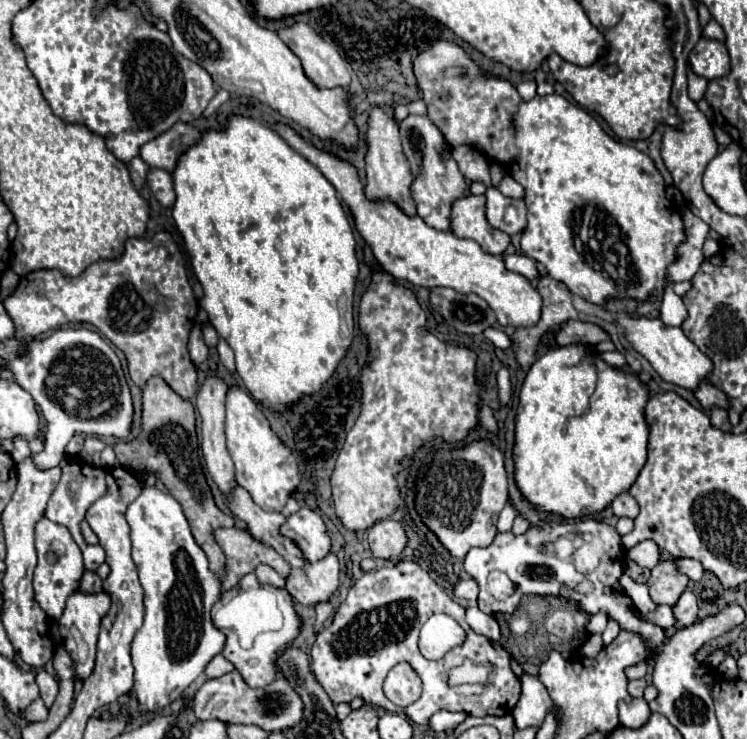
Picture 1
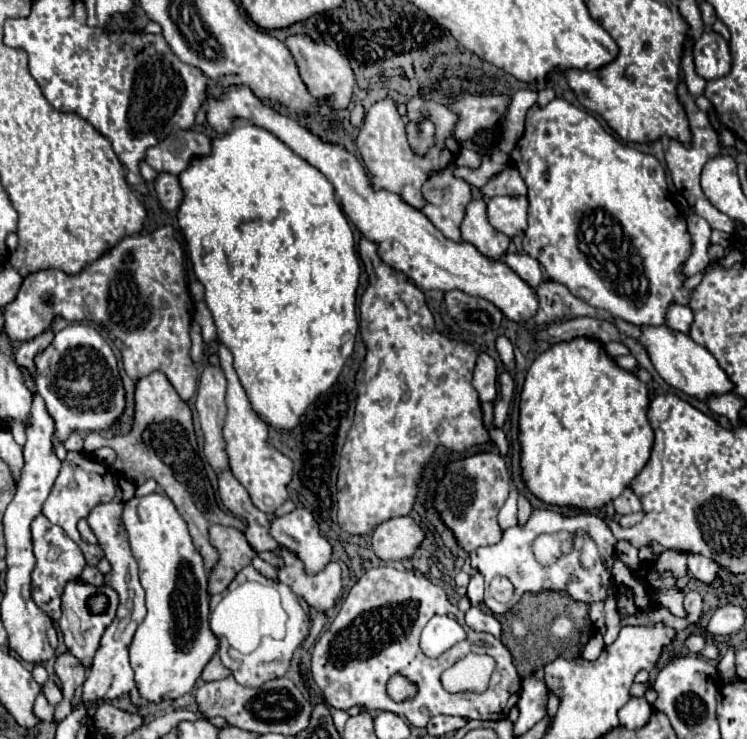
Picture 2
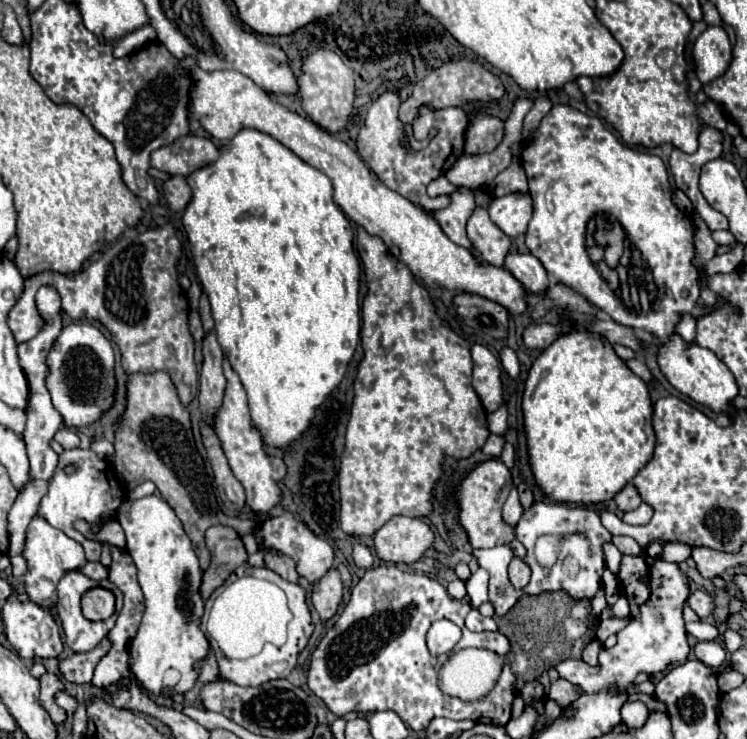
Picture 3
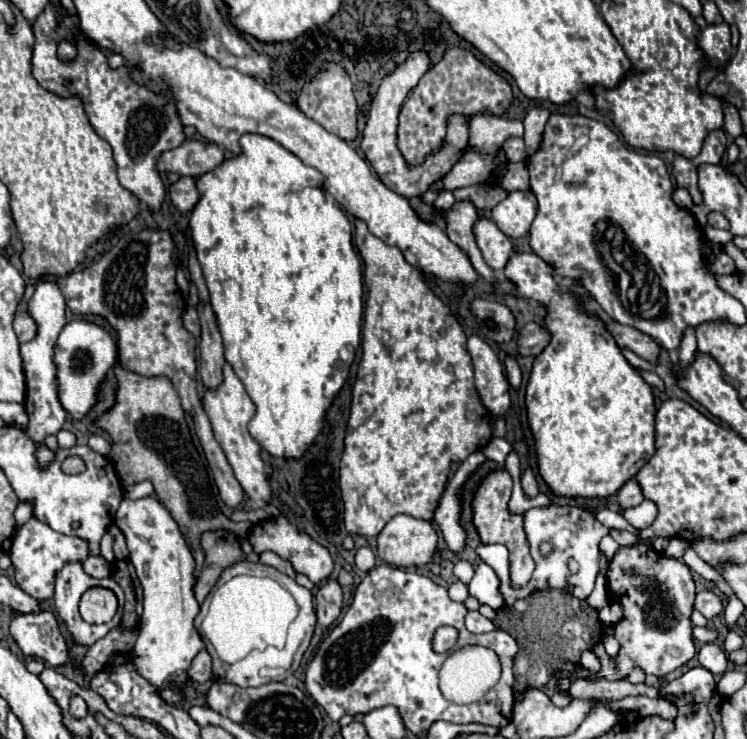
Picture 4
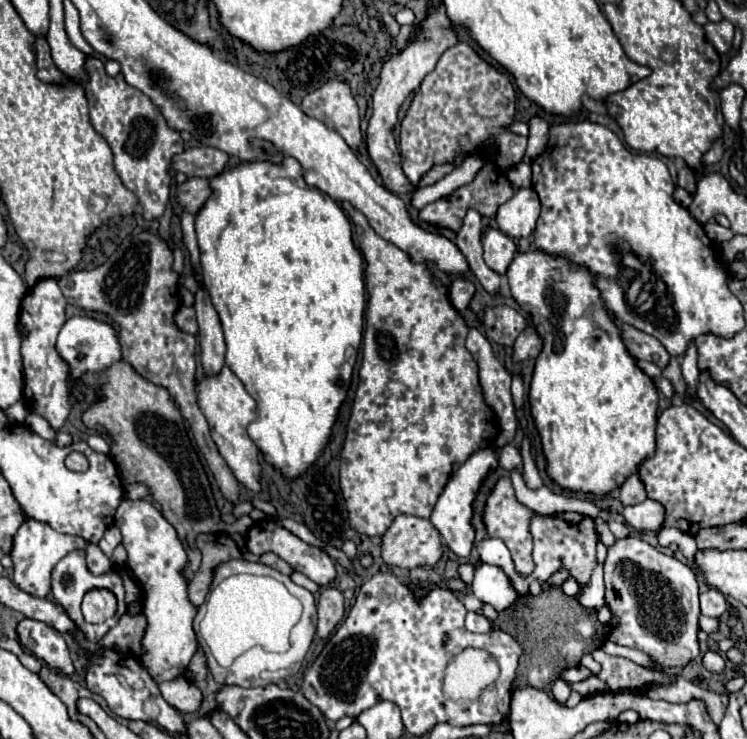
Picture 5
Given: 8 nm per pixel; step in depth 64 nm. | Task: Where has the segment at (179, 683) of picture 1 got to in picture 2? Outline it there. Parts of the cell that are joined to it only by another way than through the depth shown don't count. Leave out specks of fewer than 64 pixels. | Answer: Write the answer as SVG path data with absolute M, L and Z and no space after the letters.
M152 492L130 500L124 508L124 526L140 568L148 608L130 644L136 688L148 702L176 700L194 688L204 666L218 650L218 638L208 624L210 594L204 560L192 544L184 518L166 494Z

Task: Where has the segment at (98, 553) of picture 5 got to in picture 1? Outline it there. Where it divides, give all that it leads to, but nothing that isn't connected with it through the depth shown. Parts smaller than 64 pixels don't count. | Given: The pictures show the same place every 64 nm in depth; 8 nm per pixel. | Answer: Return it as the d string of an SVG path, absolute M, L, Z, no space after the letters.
M84 572L82 582L80 582L80 590L86 594L98 594L98 592L102 592L102 580L98 578L96 572Z

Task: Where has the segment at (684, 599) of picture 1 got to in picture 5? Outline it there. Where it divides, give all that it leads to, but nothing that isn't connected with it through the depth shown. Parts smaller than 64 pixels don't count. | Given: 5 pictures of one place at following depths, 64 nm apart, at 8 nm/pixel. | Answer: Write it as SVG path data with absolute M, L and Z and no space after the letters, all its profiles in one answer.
M710 588L710 590L706 590L706 592L700 594L700 612L702 612L704 616L718 618L718 616L722 616L726 610L728 610L728 602L726 602L724 594L720 594L718 590Z

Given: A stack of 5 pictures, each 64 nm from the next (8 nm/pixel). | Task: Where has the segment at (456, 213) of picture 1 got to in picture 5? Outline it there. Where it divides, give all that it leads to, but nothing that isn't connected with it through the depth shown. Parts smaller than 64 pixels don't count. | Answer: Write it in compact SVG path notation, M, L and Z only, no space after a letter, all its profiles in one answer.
M486 228L482 232L482 246L484 246L484 262L494 272L504 274L516 254L514 240L496 228Z

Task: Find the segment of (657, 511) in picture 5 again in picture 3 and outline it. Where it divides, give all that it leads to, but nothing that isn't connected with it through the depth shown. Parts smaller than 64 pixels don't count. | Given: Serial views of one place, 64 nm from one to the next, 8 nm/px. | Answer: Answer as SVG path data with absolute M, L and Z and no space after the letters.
M642 504L640 508L636 508L632 512L626 512L622 516L622 520L626 524L646 524L650 518L652 518L652 508L648 508L648 504Z

